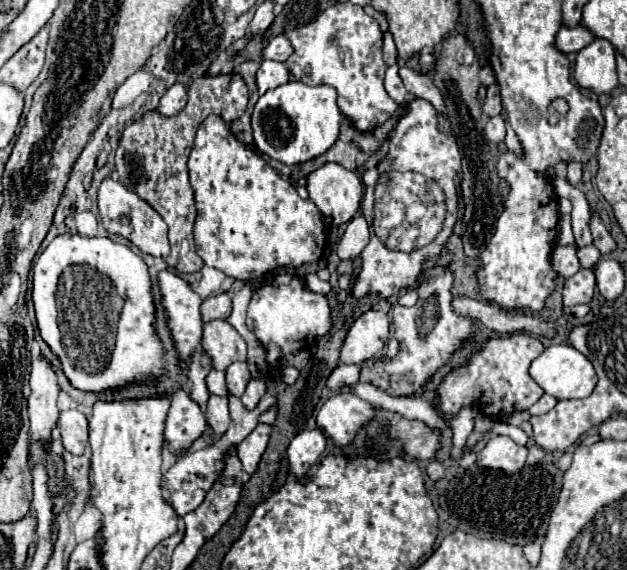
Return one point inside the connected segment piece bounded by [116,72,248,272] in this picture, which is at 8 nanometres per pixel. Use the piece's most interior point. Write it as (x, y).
(151, 160)

